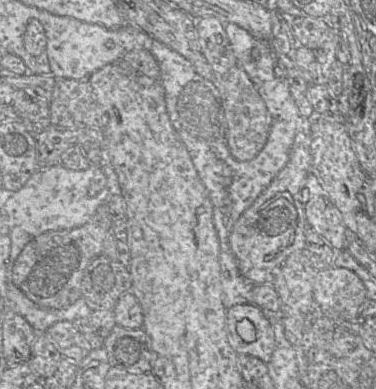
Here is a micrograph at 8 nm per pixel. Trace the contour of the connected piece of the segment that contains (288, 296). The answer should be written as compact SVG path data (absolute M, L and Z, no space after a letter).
M303 118L303 131L295 137L289 160L268 187L237 220L229 236L229 246L243 276L252 284L271 285L281 301L279 318L287 340L297 346L303 326L314 304L313 283L318 273L307 257L307 224L304 203L309 198L306 180L312 171L310 123Z

